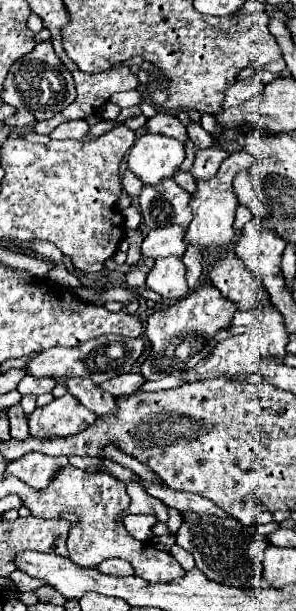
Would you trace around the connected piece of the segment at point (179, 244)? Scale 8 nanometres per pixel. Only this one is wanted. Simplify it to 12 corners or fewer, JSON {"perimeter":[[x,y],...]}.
{"perimeter":[[155,228],[141,244],[147,258],[183,256],[185,230]]}

